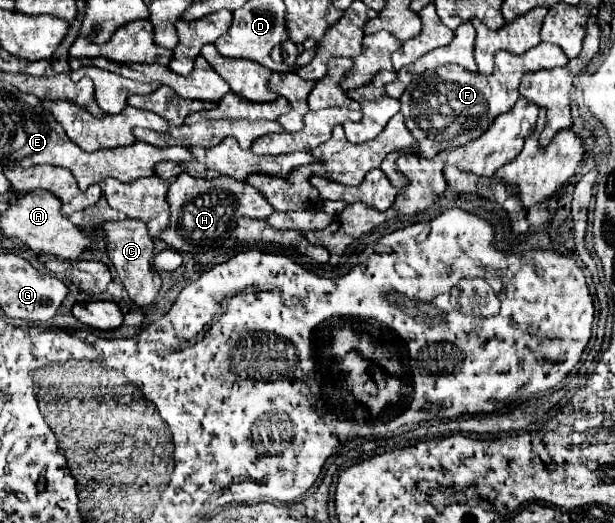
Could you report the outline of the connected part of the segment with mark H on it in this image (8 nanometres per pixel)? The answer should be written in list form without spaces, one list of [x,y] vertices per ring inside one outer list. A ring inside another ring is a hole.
[[[181,173],[177,181],[167,191],[167,201],[171,205],[171,225],[161,235],[161,239],[181,253],[201,253],[209,249],[221,247],[235,227],[235,219],[253,217],[267,219],[275,209],[265,201],[265,197],[249,187],[247,183],[233,181],[229,177],[219,177],[219,189],[213,191],[197,191],[199,181],[187,173]]]

